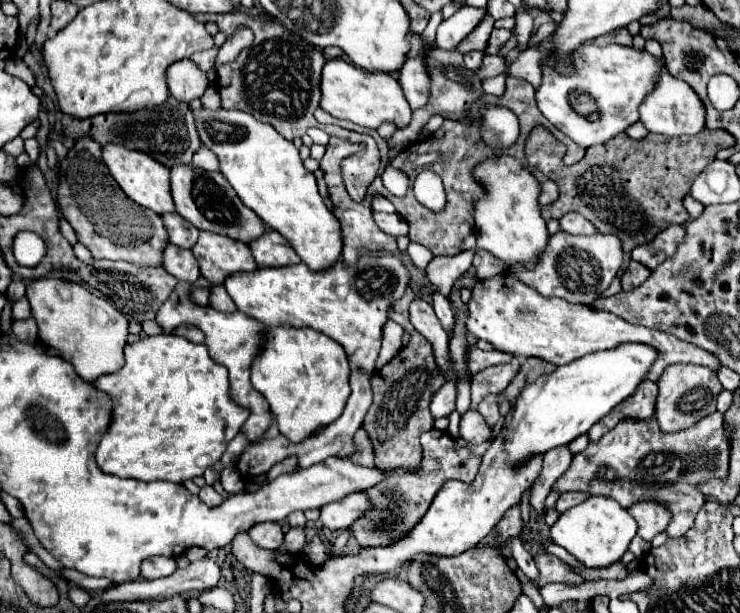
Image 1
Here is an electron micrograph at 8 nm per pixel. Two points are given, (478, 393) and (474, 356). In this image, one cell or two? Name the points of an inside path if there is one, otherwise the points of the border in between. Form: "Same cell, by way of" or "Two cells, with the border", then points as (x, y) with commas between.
Two cells, with the border (472, 375), (478, 374), (483, 370), (489, 369), (491, 366), (508, 364), (509, 362), (511, 362), (511, 360), (513, 360), (514, 357)

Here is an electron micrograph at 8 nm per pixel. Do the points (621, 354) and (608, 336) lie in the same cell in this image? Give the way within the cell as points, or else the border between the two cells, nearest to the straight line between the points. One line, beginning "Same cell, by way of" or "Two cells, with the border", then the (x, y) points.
Two cells, with the border (563, 366), (587, 354), (613, 349), (621, 342), (640, 342), (654, 346), (654, 349), (658, 350), (657, 359), (650, 367), (646, 379)

